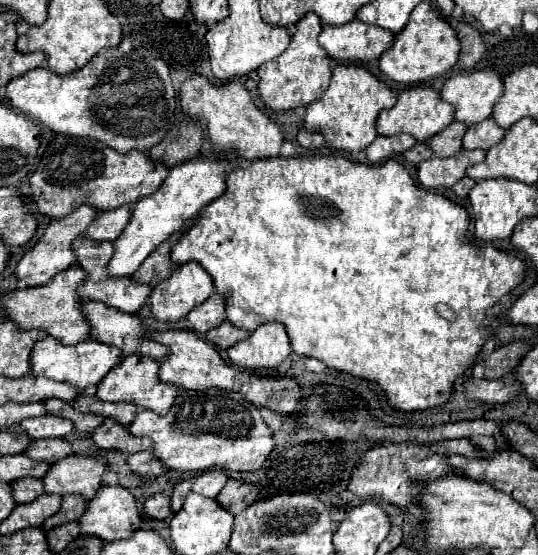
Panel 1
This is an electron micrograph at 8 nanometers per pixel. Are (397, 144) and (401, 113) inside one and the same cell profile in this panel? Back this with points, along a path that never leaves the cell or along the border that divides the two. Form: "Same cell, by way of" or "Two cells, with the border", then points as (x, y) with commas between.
Two cells, with the border (379, 135), (396, 136), (396, 134), (404, 133), (409, 134), (410, 136), (414, 136), (414, 138), (416, 138), (417, 141)

